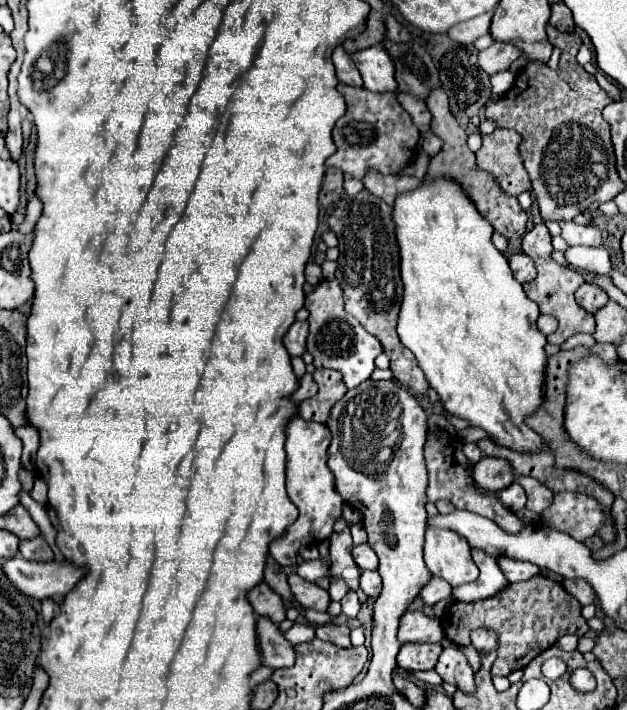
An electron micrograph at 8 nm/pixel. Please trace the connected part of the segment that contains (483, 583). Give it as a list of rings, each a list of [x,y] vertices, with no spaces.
[[[472,549],[472,559],[474,559],[480,575],[474,583],[466,583],[466,585],[460,585],[460,587],[452,589],[454,599],[480,601],[484,597],[492,597],[496,591],[500,591],[508,585],[504,573],[498,567],[498,557],[496,555],[490,555],[482,549]]]

